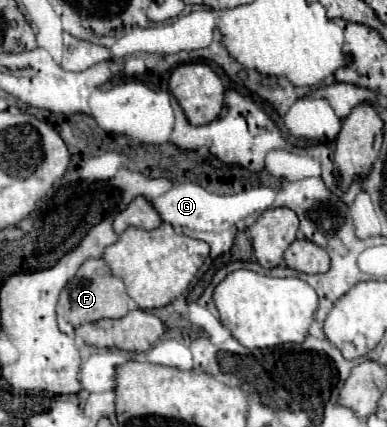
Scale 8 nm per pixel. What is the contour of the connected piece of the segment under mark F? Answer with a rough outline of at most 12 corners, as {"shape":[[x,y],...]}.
{"shape":[[88,258],[58,298],[58,326],[122,318],[130,296]]}

